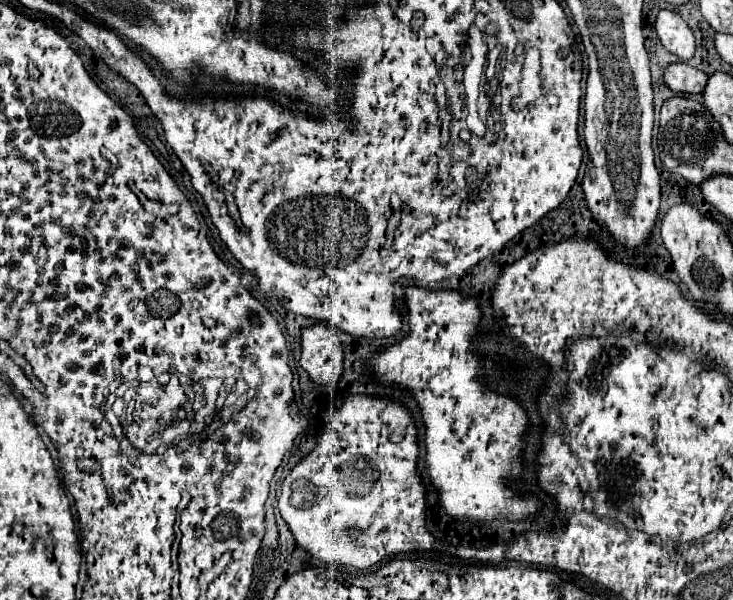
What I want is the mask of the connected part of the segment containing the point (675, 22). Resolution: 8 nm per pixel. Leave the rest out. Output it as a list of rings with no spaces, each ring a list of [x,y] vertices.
[[[670,9],[658,11],[656,33],[658,33],[662,45],[670,53],[674,53],[680,61],[688,61],[694,55],[694,47],[696,47],[694,35],[676,11],[670,11]]]

